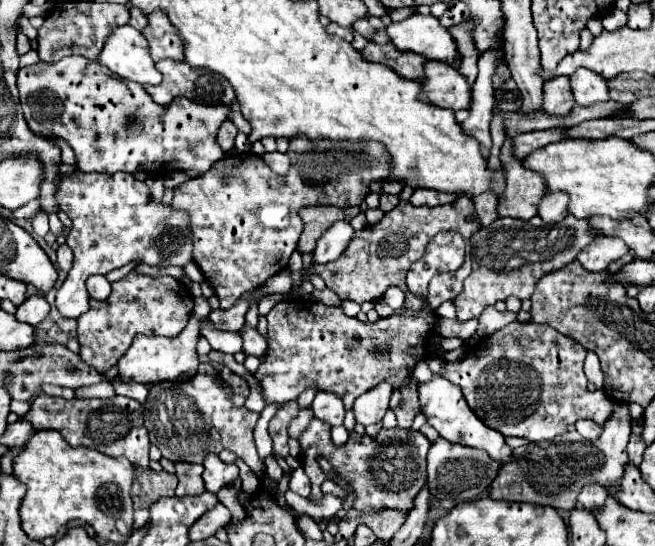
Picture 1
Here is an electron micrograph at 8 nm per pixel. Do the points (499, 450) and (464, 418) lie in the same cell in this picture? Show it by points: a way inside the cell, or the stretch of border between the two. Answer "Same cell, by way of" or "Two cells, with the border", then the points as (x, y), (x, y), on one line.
Same cell, by way of (480, 434)

